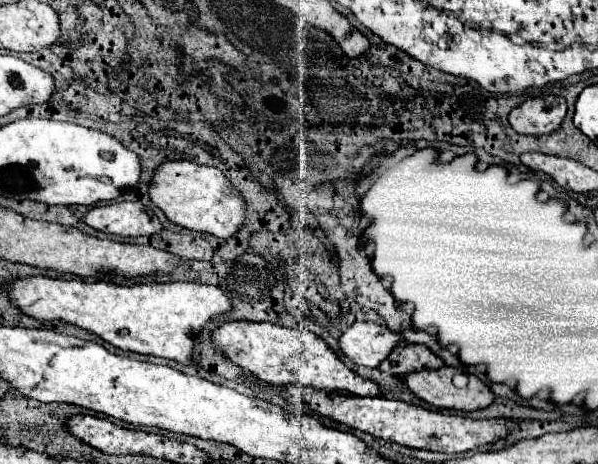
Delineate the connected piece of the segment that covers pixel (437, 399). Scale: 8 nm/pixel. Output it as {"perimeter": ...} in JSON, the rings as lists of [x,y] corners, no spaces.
{"perimeter":[[[443,366],[439,370],[411,372],[411,376],[407,374],[403,376],[403,380],[415,396],[419,396],[421,400],[437,408],[471,412],[471,410],[487,408],[495,402],[495,394],[477,376],[469,376],[467,388],[453,386],[455,374],[457,374],[457,368]]]}

